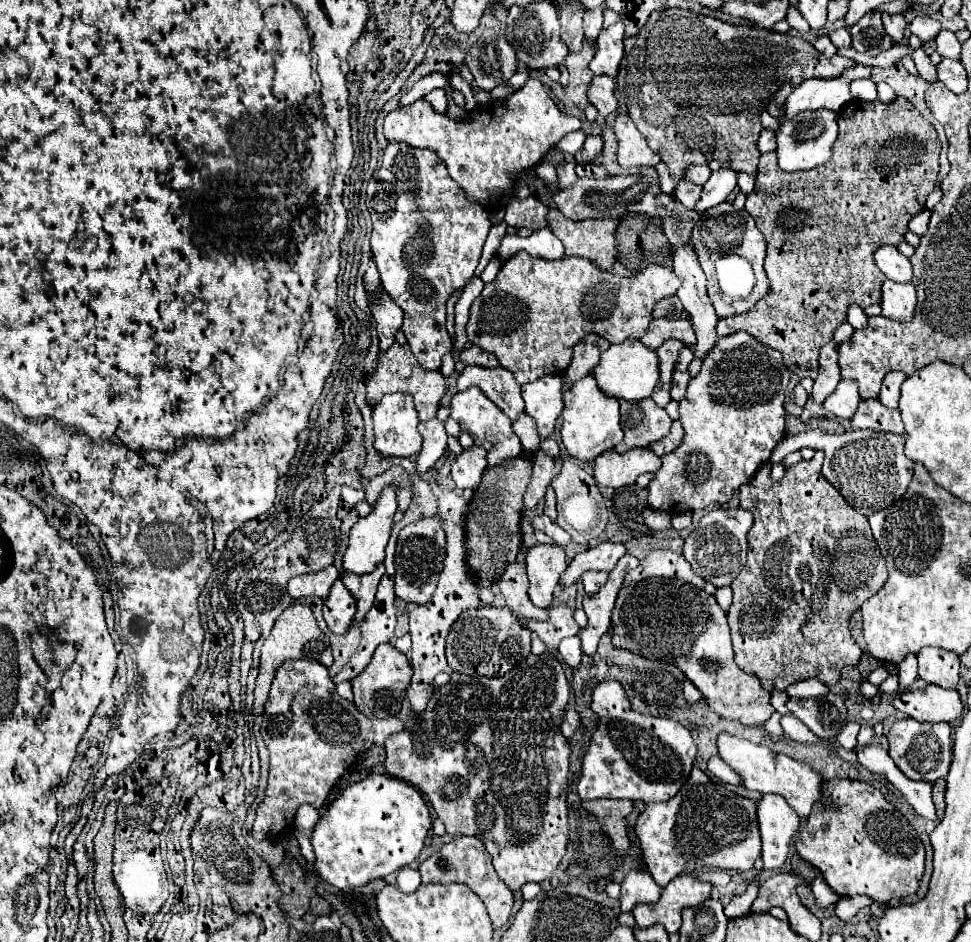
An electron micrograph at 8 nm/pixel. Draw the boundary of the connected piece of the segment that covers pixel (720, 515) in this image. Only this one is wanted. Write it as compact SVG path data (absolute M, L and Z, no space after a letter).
M714 509L706 513L696 529L686 537L684 543L684 557L692 565L692 571L710 581L714 587L730 585L742 567L746 565L746 533L752 527L752 513L746 509Z

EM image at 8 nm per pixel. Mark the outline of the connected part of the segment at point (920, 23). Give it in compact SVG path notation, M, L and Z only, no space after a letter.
M916 17L912 23L910 23L910 31L922 41L922 43L928 43L932 41L938 33L940 33L940 23L934 21L932 17Z

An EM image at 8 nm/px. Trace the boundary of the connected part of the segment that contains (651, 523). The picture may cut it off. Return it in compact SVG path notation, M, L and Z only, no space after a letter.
M644 509L642 515L646 519L646 527L654 533L670 529L670 515L668 513L660 513L660 511L654 511L654 509Z

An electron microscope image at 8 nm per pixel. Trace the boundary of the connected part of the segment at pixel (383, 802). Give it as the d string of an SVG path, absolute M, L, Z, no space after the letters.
M372 773L346 787L314 825L310 835L316 853L314 869L318 877L340 891L362 887L416 861L430 827L430 809L412 785L390 775Z

